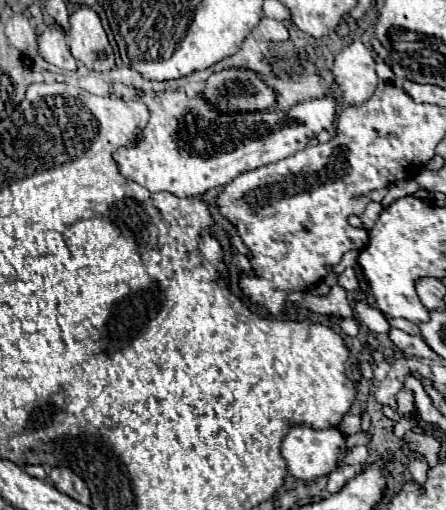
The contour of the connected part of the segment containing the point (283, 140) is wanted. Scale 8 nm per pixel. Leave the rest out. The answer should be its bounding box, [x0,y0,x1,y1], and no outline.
[114,91,336,197]

